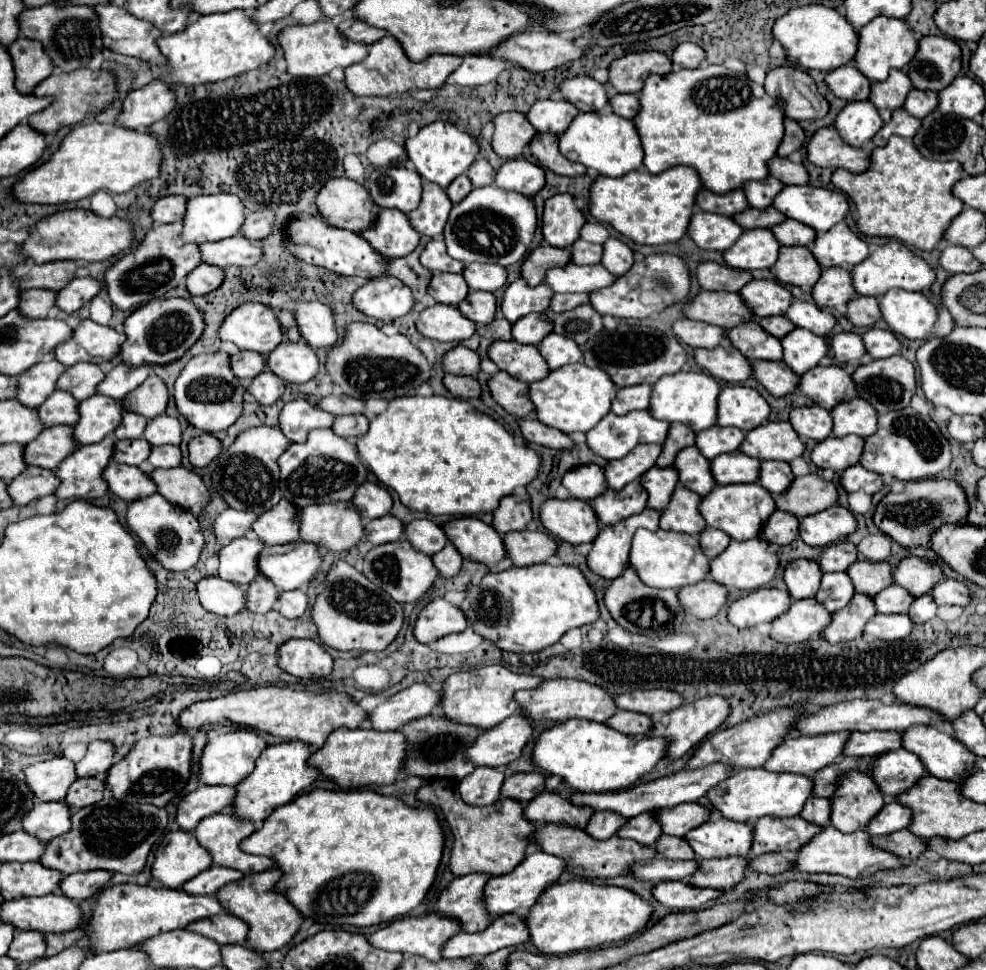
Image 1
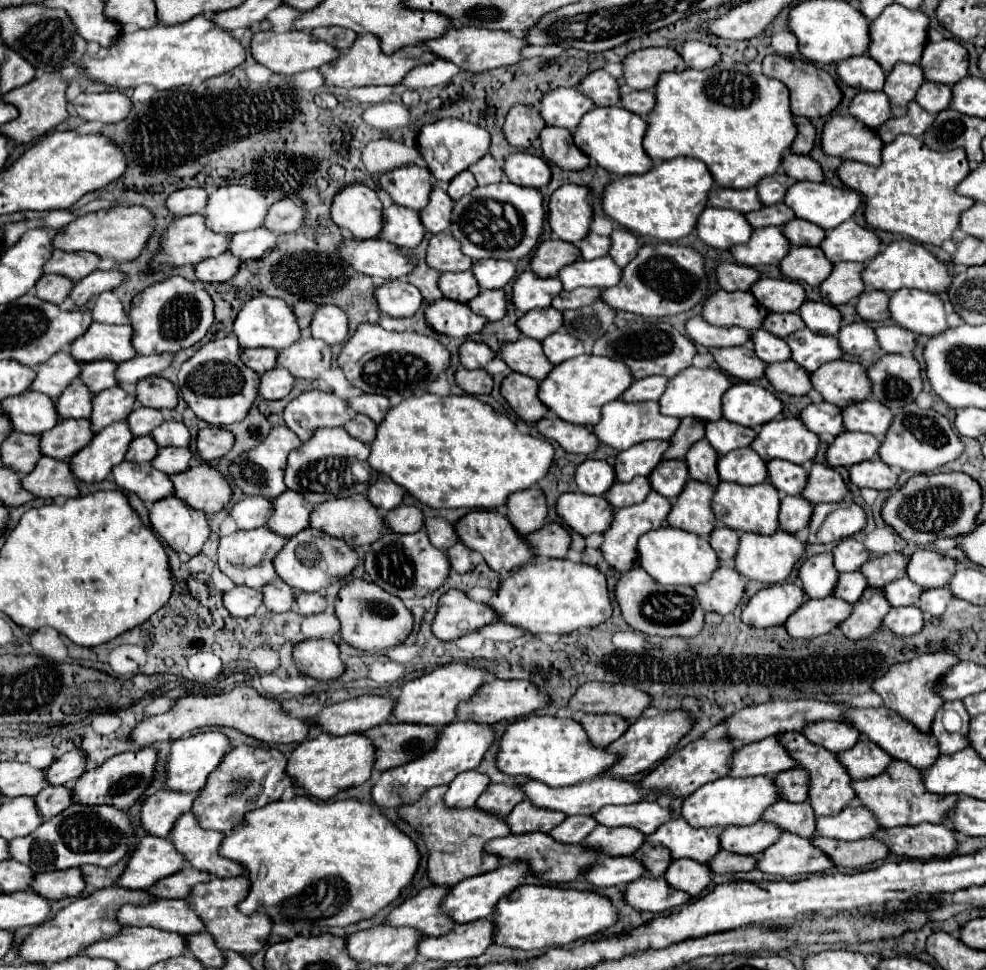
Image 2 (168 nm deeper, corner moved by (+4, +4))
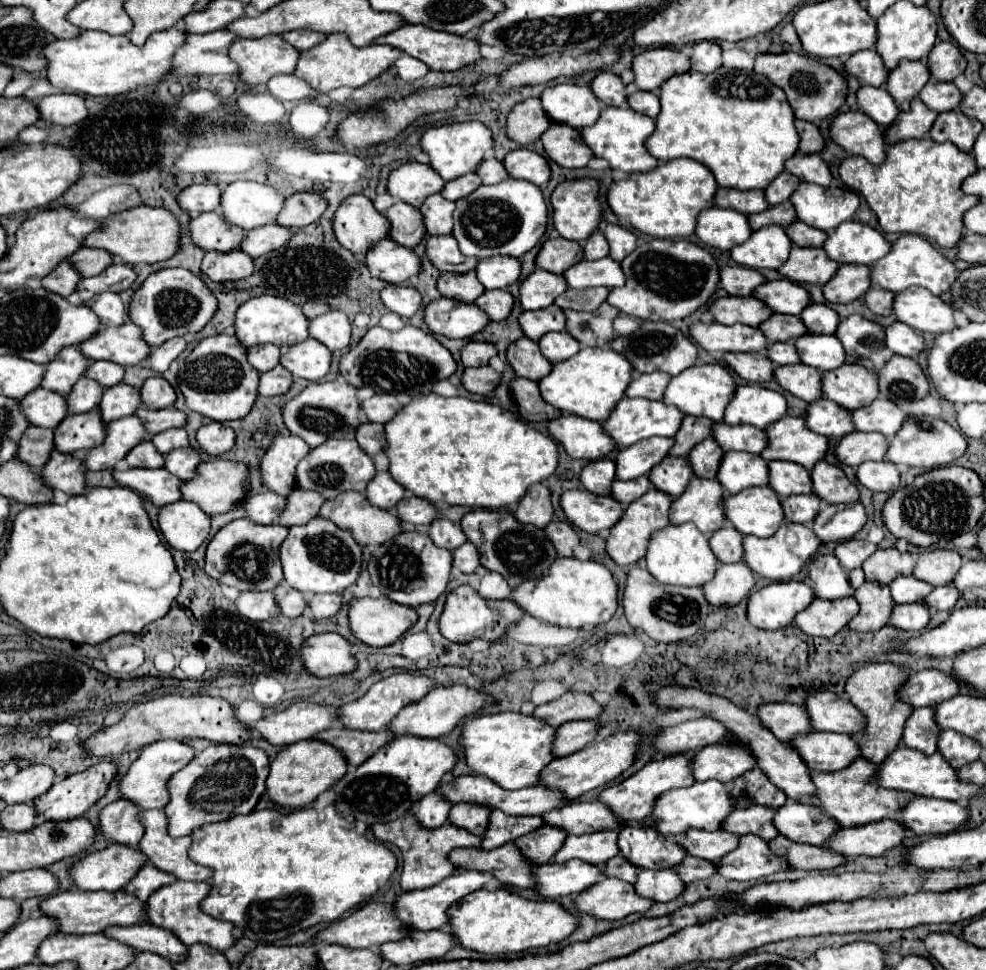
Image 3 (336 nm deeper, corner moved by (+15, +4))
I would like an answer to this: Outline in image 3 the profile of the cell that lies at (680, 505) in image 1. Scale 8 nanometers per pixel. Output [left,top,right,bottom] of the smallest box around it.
[669,478,725,538]

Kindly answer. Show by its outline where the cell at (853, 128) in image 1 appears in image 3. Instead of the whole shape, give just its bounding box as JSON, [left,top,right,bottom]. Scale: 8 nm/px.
[857,86,899,126]

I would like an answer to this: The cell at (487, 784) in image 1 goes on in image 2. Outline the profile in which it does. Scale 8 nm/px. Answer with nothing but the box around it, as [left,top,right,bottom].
[444,770,490,808]

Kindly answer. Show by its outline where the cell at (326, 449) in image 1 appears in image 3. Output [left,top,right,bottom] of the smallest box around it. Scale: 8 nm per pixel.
[295,438,375,500]

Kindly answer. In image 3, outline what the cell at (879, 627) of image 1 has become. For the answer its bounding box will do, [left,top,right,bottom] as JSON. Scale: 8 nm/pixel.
[889,602,929,630]

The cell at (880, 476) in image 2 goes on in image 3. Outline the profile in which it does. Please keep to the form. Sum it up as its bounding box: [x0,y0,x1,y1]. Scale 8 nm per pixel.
[857,460,899,492]

